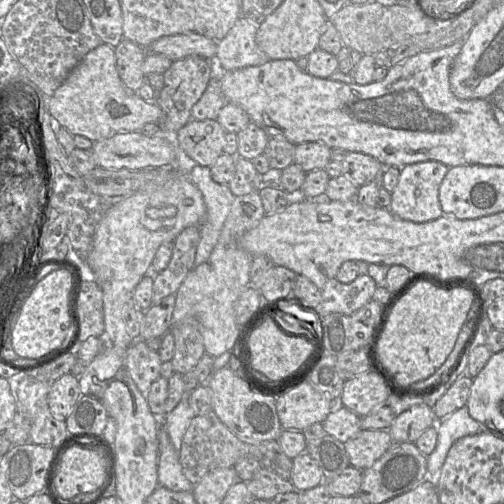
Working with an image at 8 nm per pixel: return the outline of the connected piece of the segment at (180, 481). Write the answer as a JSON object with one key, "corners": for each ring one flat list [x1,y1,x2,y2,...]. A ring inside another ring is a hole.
{"corners":[[173,444,162,448,158,458,158,482,173,491,191,491,194,485,185,477,179,461,179,452]]}

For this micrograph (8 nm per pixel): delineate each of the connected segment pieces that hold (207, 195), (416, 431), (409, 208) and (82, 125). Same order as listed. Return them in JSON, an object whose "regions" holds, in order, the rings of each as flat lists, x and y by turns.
{"regions":[[[194,165,188,175,203,195,206,216,200,225,200,242,196,252,194,267,207,261,220,237,235,197,228,185,215,182,210,167]],[[424,402,396,416,388,431,393,443,414,443,437,420,433,407]],[[437,161,418,162,400,168,398,183,391,192,389,210,396,217,415,223,428,222,441,217,443,210,439,201,439,188,449,168]],[[102,43,88,52,69,73,65,81,46,99,50,116,73,136,101,141,117,133,141,130,148,123,163,121,163,112,154,99,144,101,121,81,117,68,115,48]]]}

